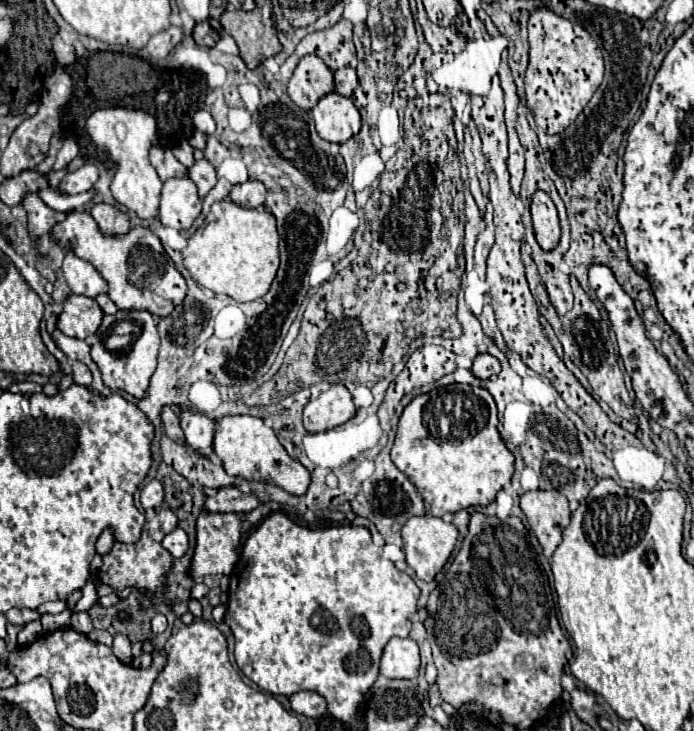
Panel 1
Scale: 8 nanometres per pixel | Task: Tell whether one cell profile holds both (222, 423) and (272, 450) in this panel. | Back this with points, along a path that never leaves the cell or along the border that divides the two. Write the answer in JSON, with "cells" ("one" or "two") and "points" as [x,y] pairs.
{"cells":"one","points":[[265,435]]}

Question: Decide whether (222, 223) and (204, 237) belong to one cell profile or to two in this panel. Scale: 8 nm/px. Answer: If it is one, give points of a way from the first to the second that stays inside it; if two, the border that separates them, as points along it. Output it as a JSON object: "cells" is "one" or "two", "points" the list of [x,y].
{"cells":"one","points":[[215,234]]}

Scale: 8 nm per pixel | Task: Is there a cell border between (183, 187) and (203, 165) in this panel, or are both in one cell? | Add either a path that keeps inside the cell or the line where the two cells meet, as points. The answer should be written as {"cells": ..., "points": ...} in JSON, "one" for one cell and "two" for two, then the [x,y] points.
{"cells":"two","points":[[186,177],[189,177],[194,182],[194,185],[198,188],[198,195],[202,199]]}

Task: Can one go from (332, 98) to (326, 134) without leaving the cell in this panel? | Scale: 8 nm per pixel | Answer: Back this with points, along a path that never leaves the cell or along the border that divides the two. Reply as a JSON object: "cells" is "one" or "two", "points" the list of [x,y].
{"cells":"one","points":[[327,116]]}

